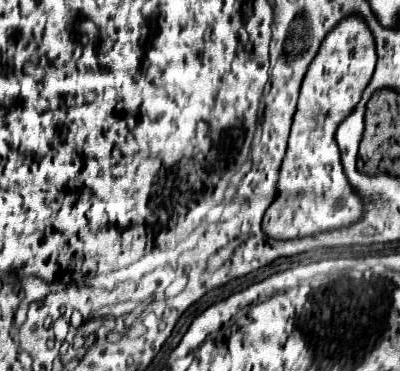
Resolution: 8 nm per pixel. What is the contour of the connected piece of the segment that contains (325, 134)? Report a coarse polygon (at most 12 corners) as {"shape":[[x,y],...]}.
{"shape":[[359,16],[323,40],[301,86],[275,240],[353,224],[363,204],[335,132],[373,76]]}

